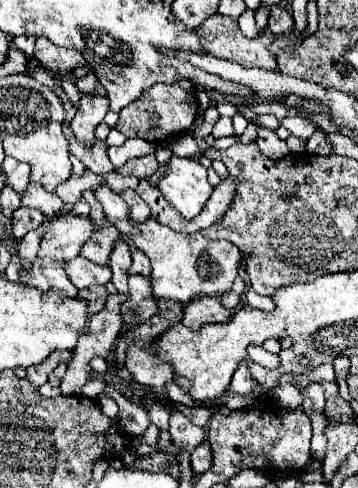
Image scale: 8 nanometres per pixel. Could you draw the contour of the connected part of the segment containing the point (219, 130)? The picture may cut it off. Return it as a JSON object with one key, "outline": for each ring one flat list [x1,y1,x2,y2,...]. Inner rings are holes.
{"outline":[[220,118,216,124,214,124,214,130,212,130,212,138,218,140,222,136,232,136,234,130,232,130,232,120,230,118]]}

